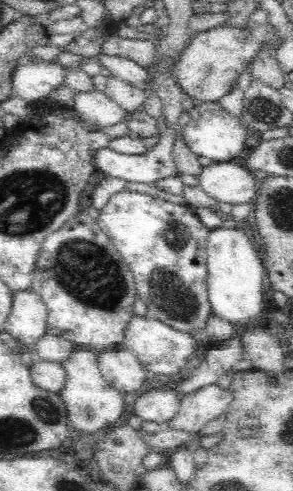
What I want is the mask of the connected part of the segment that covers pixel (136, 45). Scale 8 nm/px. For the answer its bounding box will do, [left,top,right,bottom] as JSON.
[100,34,154,67]

